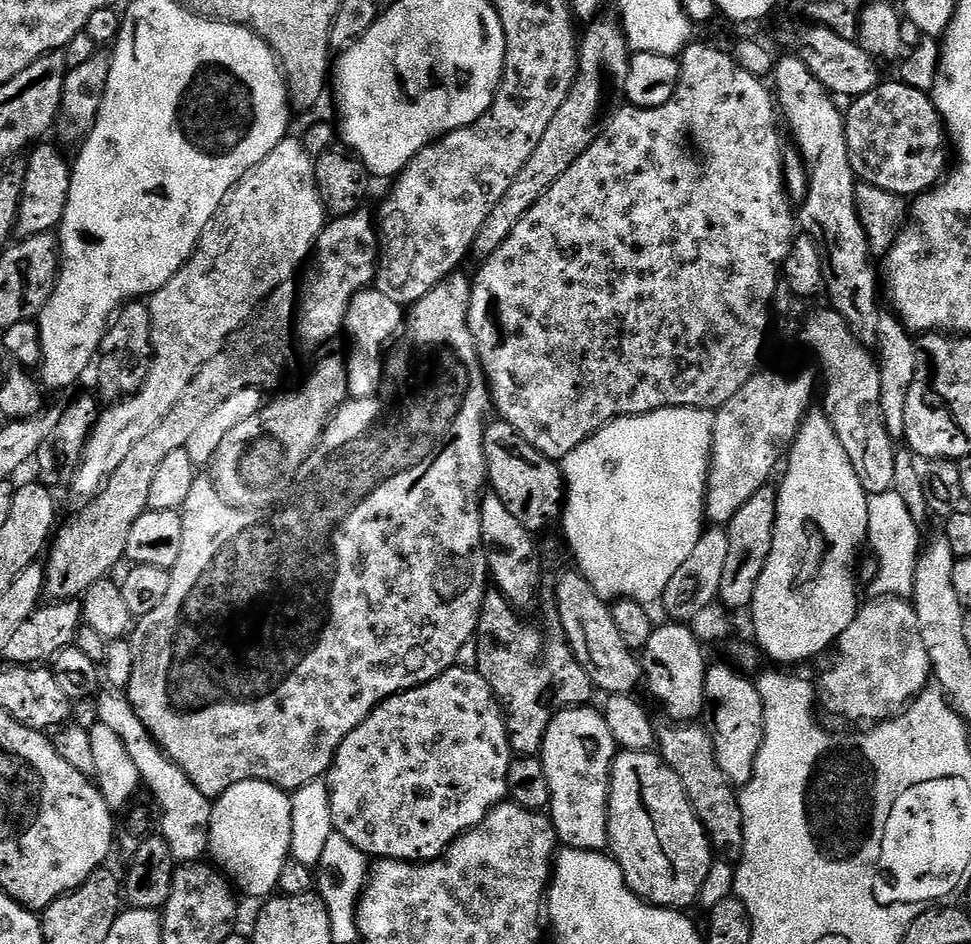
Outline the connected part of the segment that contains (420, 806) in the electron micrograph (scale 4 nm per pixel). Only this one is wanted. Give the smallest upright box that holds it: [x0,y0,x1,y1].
[326,666,514,862]

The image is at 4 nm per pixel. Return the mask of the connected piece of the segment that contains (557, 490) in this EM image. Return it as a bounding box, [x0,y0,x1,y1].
[484,418,566,534]

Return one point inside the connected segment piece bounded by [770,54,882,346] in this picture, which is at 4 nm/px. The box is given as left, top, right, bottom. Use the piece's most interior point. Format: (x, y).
(828, 214)

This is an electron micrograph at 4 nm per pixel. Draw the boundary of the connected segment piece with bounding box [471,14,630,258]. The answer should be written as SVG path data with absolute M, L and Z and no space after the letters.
M601 14L583 29L582 39L578 44L578 59L576 61L576 80L572 83L570 94L562 106L558 106L558 114L554 114L550 126L546 126L546 134L542 134L542 142L538 142L534 154L518 170L514 182L510 182L506 194L498 198L494 210L486 214L486 222L478 230L478 234L472 243L471 255L473 257L486 258L502 246L502 242L518 226L522 214L590 150L590 146L600 137L604 125L612 119L621 103L624 87L626 86L626 74L628 73L628 62L630 49L628 39L624 37L624 27L620 25L615 15L607 16Z

